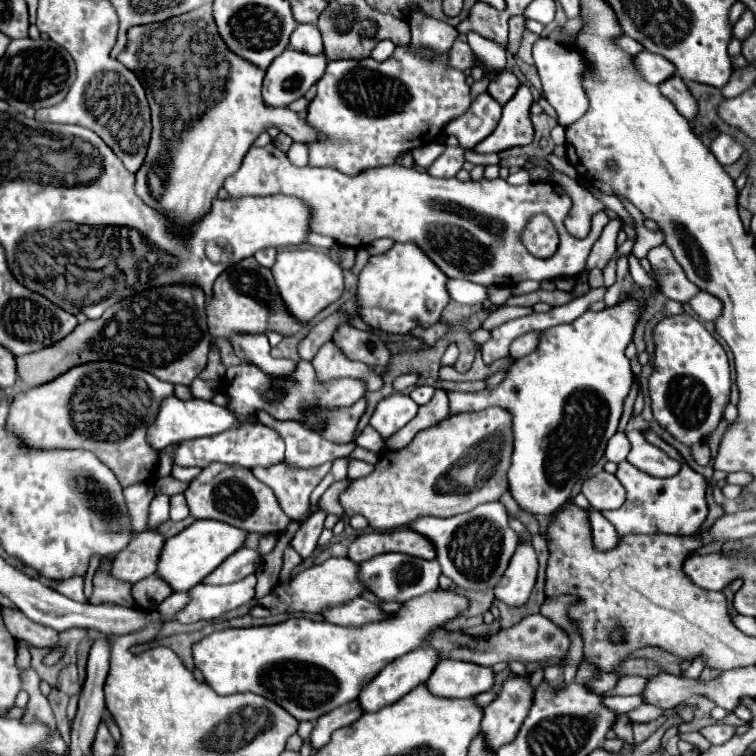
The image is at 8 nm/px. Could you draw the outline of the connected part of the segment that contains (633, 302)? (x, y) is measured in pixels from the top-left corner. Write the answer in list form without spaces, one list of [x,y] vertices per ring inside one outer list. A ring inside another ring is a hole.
[[[638,288],[636,294],[626,302],[620,302],[600,312],[588,310],[570,324],[544,330],[538,338],[536,350],[516,360],[506,380],[490,392],[488,390],[476,394],[448,392],[450,400],[448,416],[456,416],[462,412],[478,412],[488,406],[498,406],[512,414],[514,452],[508,468],[508,490],[524,512],[532,516],[550,516],[552,512],[560,510],[570,500],[574,484],[578,480],[588,478],[590,468],[604,456],[604,448],[610,436],[618,430],[622,404],[634,382],[634,374],[630,370],[628,358],[624,356],[624,350],[632,342],[634,326],[648,298],[652,298],[652,292]]]

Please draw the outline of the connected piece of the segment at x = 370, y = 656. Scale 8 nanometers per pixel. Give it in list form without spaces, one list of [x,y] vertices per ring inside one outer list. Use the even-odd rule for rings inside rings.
[[[436,588],[434,592],[426,592],[418,598],[412,598],[402,604],[394,616],[370,622],[364,626],[336,626],[326,620],[308,620],[308,618],[288,618],[286,622],[272,624],[272,626],[254,626],[254,628],[226,628],[220,632],[212,632],[210,636],[202,638],[198,644],[194,644],[194,662],[196,668],[202,670],[204,680],[214,688],[218,694],[236,694],[236,692],[254,692],[260,694],[276,704],[280,704],[284,710],[288,710],[296,720],[310,720],[316,722],[316,718],[328,714],[330,710],[352,702],[358,698],[360,690],[392,660],[404,656],[406,652],[412,652],[426,644],[428,636],[444,628],[450,620],[458,618],[466,608],[470,606],[470,600],[452,588],[442,590]]]

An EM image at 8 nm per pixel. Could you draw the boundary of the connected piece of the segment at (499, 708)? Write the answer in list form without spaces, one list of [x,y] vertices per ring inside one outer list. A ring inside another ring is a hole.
[[[522,676],[508,678],[498,698],[484,708],[482,734],[484,744],[490,752],[496,752],[500,746],[510,744],[516,738],[524,718],[530,712],[530,706],[532,688],[528,684],[528,678]]]

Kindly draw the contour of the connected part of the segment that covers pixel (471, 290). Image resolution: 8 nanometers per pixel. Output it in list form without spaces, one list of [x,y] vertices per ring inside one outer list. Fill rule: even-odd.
[[[448,280],[446,290],[452,300],[460,304],[484,304],[488,302],[488,292],[480,284],[472,284],[468,280]]]

